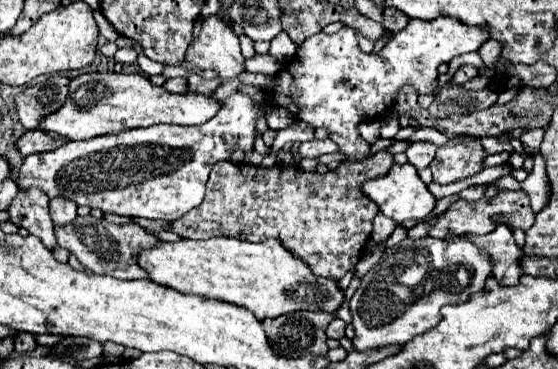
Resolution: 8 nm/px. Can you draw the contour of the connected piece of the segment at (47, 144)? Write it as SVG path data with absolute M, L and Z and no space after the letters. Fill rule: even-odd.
M25 131L25 135L17 141L17 149L23 155L29 155L29 153L53 151L53 149L59 149L61 145L65 145L65 143L67 143L65 139L51 139L43 131Z

